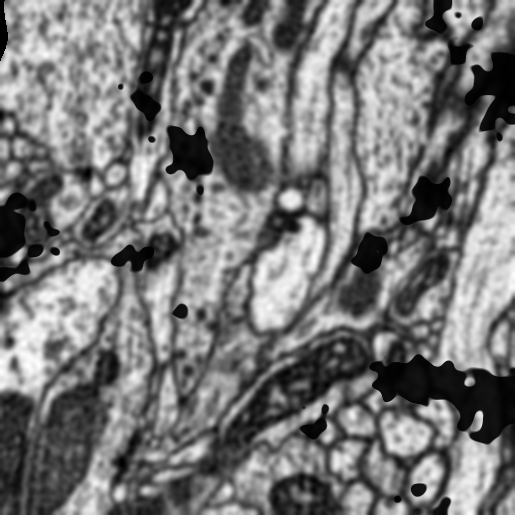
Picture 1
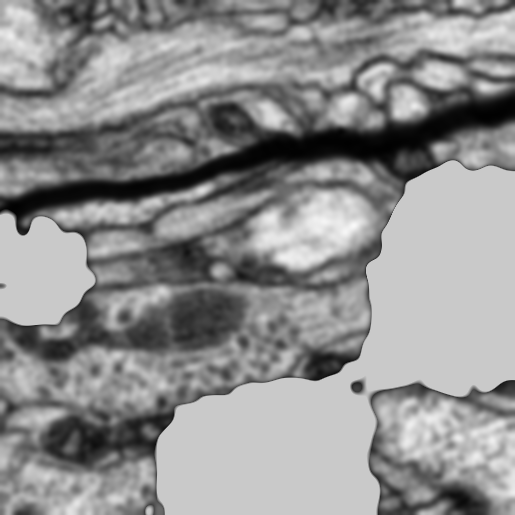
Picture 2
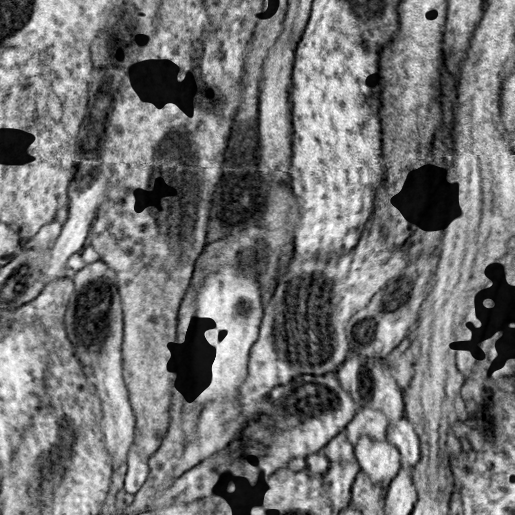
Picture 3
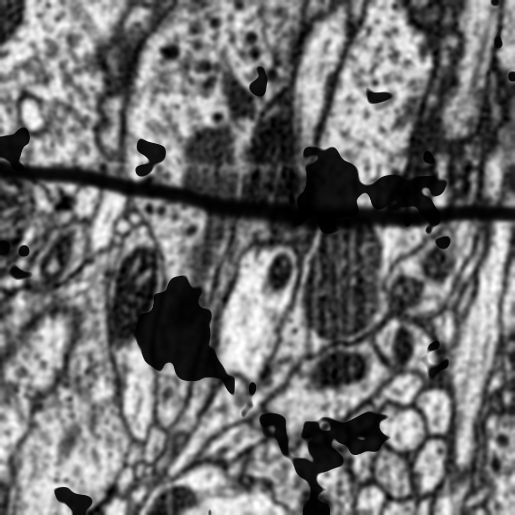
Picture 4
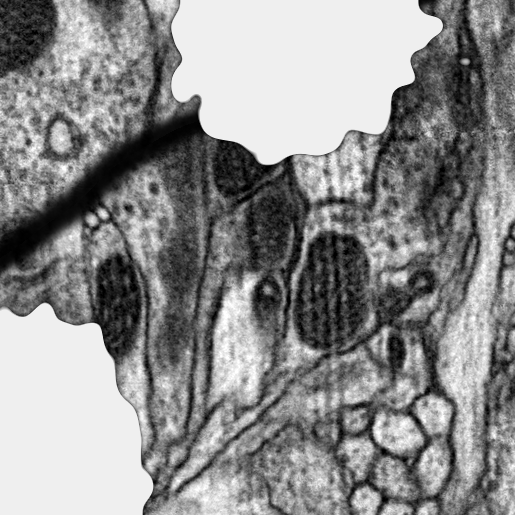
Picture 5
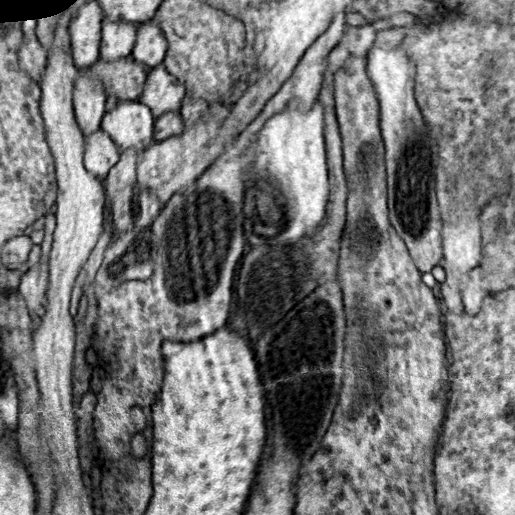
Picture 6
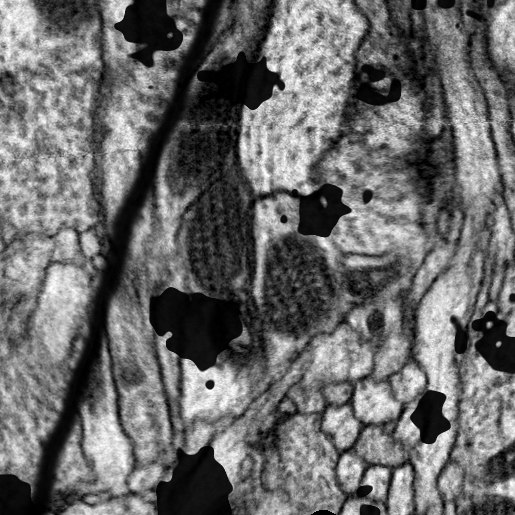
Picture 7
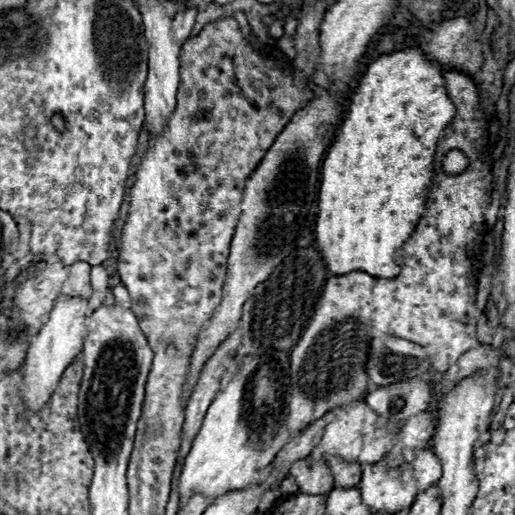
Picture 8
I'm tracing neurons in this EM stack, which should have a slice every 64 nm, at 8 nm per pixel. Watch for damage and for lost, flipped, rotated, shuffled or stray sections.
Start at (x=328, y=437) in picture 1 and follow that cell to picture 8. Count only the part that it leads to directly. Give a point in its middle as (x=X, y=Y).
(x=313, y=475)

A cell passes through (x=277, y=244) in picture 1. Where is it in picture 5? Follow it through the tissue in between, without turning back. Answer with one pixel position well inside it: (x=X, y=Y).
(x=251, y=319)

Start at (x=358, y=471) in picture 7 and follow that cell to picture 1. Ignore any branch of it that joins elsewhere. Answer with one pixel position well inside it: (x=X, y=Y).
(x=357, y=503)

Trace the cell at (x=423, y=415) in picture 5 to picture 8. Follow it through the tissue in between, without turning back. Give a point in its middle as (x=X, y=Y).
(x=424, y=462)

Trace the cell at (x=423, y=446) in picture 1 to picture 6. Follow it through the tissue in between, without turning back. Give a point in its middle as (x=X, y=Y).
(x=130, y=123)

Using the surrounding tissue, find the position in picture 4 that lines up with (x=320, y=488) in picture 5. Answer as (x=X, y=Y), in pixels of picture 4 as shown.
(x=329, y=488)

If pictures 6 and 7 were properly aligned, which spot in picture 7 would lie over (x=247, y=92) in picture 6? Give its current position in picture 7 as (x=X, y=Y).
(x=260, y=424)

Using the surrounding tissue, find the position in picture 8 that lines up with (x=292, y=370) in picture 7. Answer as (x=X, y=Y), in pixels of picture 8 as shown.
(x=301, y=444)

